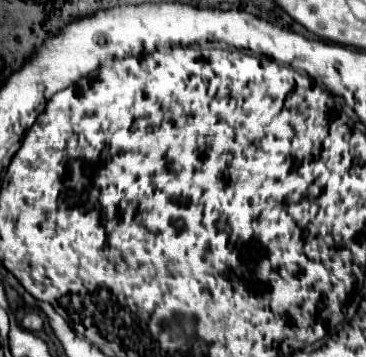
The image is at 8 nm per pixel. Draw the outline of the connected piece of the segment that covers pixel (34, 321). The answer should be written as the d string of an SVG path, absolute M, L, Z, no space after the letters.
M30 312L30 314L26 314L26 316L22 318L22 326L28 328L28 330L34 330L34 332L42 330L42 324L44 324L42 316L40 316L40 314L34 314L34 312Z

